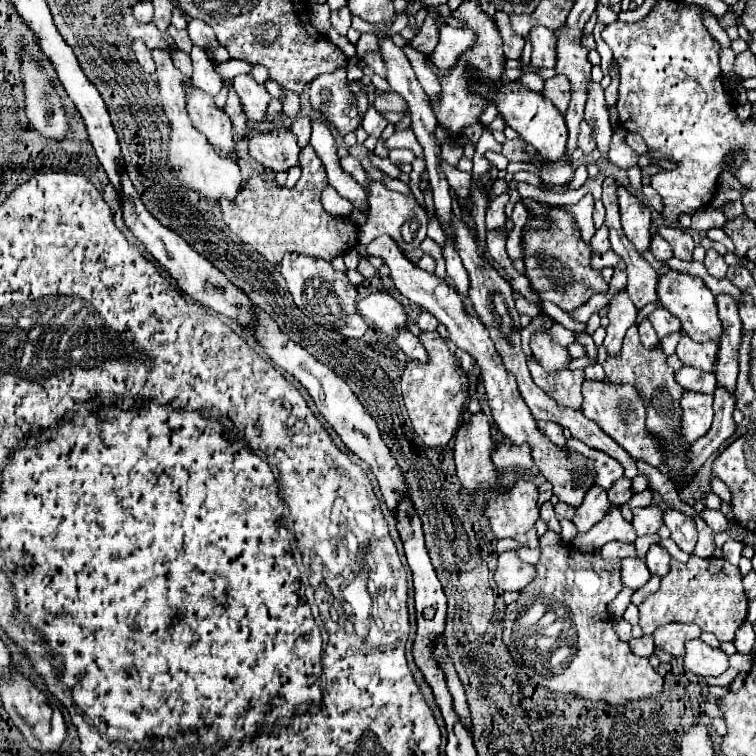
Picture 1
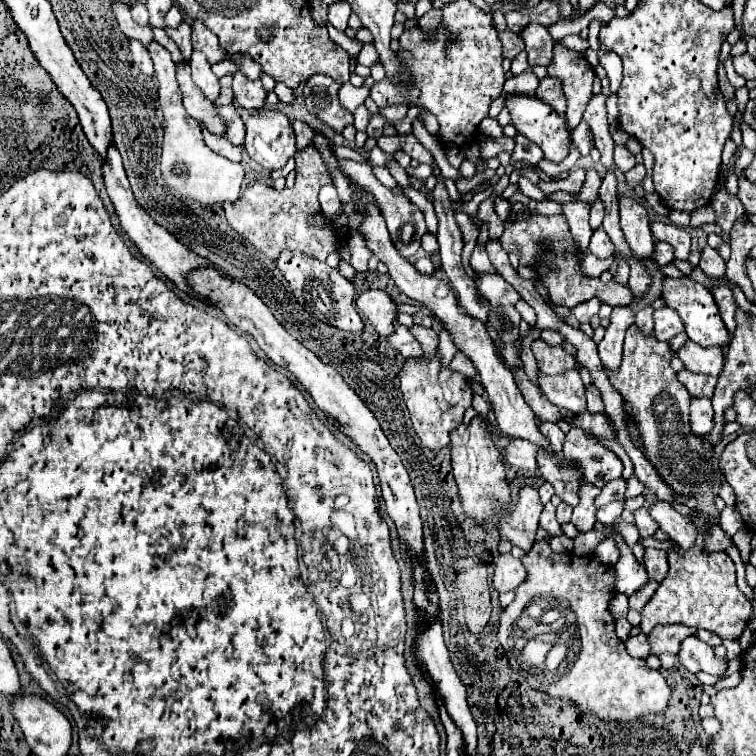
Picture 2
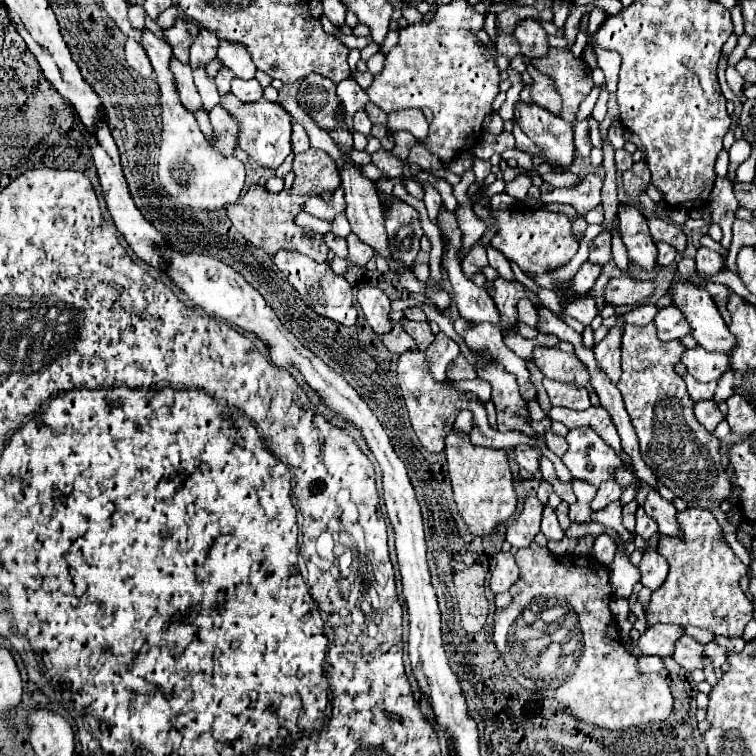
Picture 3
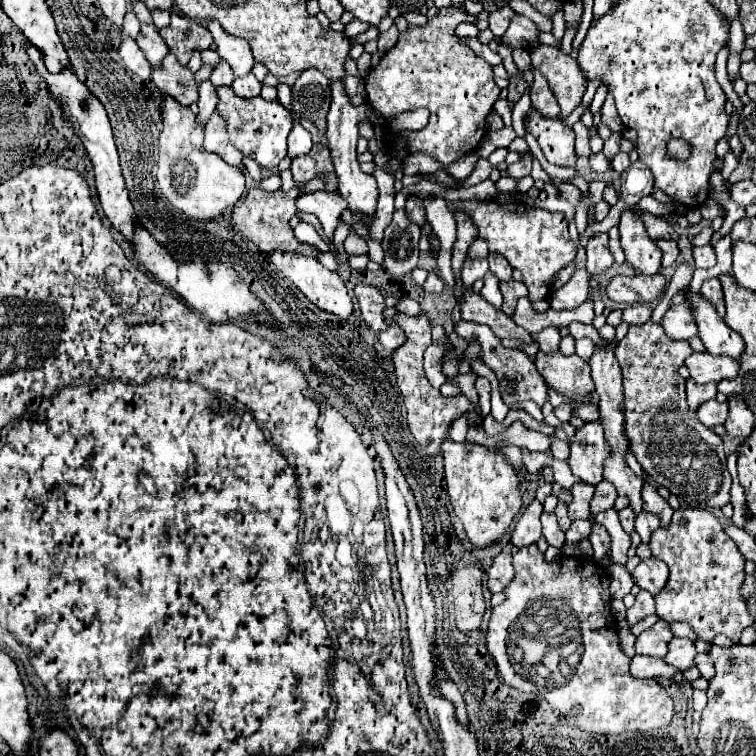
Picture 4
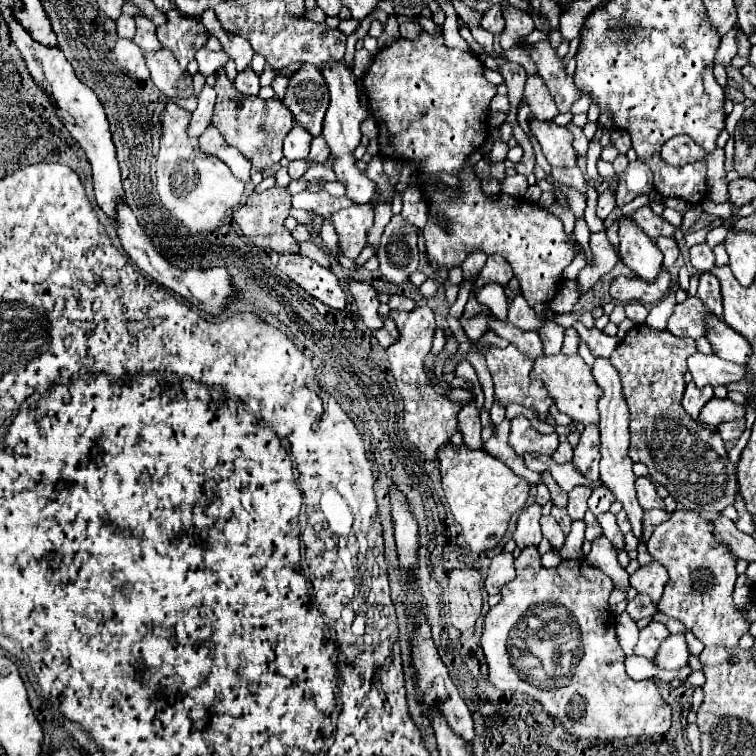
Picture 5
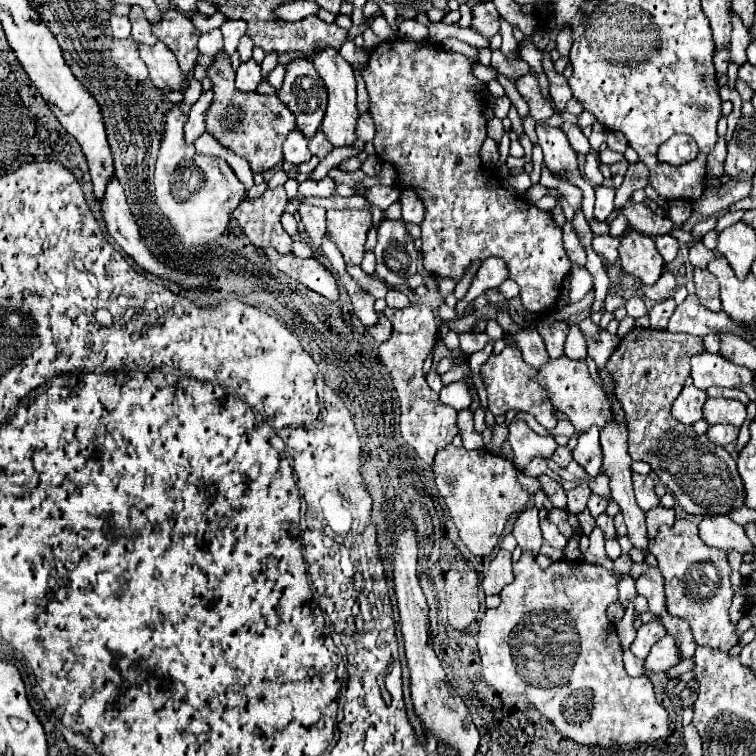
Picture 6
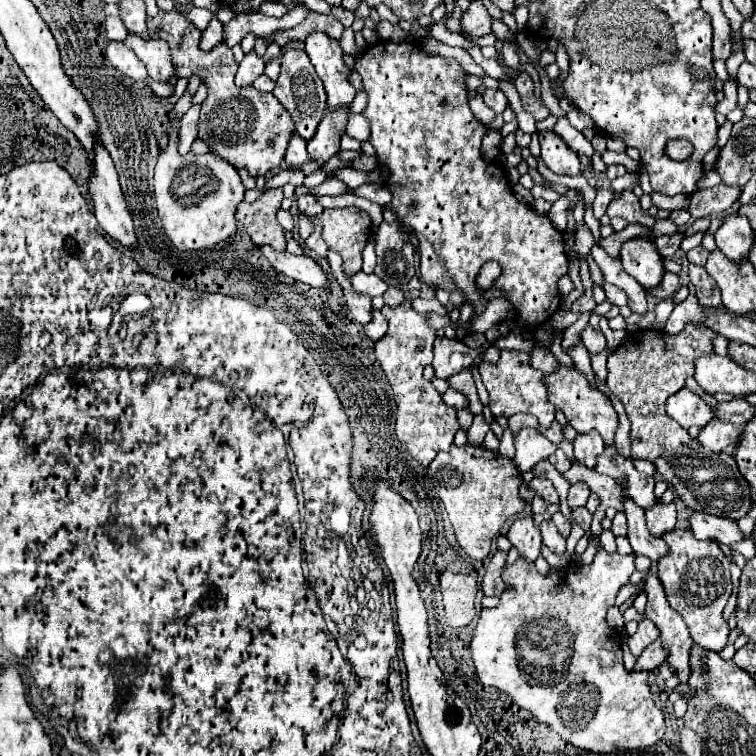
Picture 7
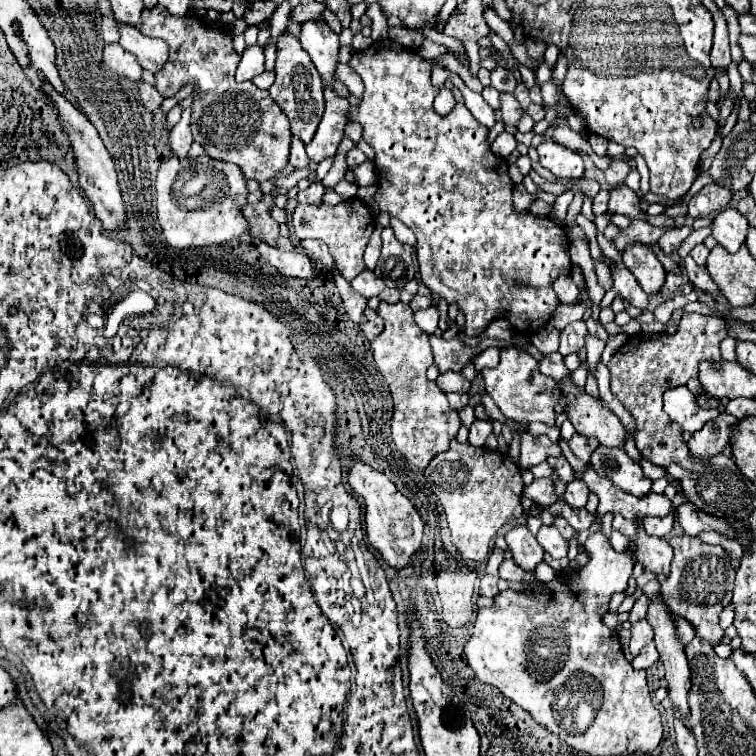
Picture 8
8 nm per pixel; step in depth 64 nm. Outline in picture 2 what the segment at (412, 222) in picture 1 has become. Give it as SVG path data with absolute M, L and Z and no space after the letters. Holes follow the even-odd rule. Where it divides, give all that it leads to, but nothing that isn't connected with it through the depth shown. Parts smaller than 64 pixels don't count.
M334 154L334 158L338 160L338 168L340 168L342 172L348 172L348 176L350 176L352 180L356 180L362 188L366 188L366 190L374 196L374 200L376 200L378 206L380 206L382 216L386 218L386 226L388 226L392 244L396 246L396 250L400 252L402 258L408 258L408 260L410 260L410 258L418 252L418 248L420 248L420 238L428 232L428 230L426 230L426 224L424 224L424 214L420 212L420 208L418 208L416 204L412 204L406 196L396 196L396 194L392 194L390 188L384 188L384 186L376 180L376 176L372 174L370 164L358 164L358 162L354 162L354 160L338 158L336 154Z

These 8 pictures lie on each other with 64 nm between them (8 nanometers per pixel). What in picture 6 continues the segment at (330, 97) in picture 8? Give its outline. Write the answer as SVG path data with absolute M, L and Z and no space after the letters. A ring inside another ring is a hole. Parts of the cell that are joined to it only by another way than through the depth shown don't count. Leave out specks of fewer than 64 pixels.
M320 130L314 134L314 138L310 138L310 146L308 148L318 158L326 158L334 150L334 146L328 142L328 138L324 138L324 134L320 134Z

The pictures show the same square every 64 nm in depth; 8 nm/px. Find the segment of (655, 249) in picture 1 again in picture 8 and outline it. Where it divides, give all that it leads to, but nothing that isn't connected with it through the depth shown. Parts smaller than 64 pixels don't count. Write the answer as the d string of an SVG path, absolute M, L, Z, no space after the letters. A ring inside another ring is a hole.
M682 226L682 228L672 228L668 230L660 240L658 240L658 246L664 250L664 252L676 252L680 248L680 244L692 234L692 226Z

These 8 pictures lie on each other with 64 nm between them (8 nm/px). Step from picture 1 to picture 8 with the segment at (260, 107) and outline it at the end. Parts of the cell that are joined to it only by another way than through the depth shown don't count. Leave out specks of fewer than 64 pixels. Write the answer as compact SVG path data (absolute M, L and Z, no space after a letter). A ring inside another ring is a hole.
M254 44L242 52L242 58L240 58L240 64L236 70L236 80L238 82L252 80L260 72L264 72L264 52L258 44Z

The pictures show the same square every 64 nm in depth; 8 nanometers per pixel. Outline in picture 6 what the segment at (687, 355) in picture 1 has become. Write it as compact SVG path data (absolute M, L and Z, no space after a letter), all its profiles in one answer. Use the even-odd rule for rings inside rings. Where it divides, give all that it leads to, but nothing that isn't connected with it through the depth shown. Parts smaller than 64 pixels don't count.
M702 352L692 358L692 378L694 386L700 390L706 390L710 386L738 388L750 384L754 380L754 372L728 362L728 358L724 358L722 354Z

